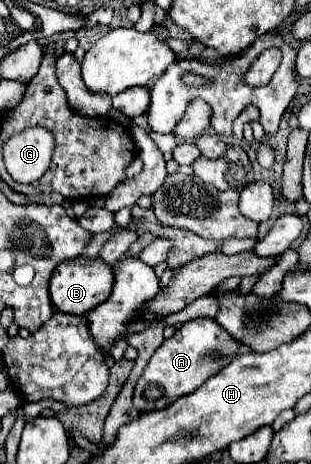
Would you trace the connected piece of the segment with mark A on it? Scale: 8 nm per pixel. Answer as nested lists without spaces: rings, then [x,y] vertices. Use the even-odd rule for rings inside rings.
[[[196,318],[184,322],[172,338],[166,339],[154,352],[144,368],[136,388],[134,388],[134,406],[140,412],[164,410],[176,398],[192,394],[202,382],[222,370],[226,366],[224,358],[232,358],[240,350],[240,342],[236,342],[216,320],[212,318]]]

